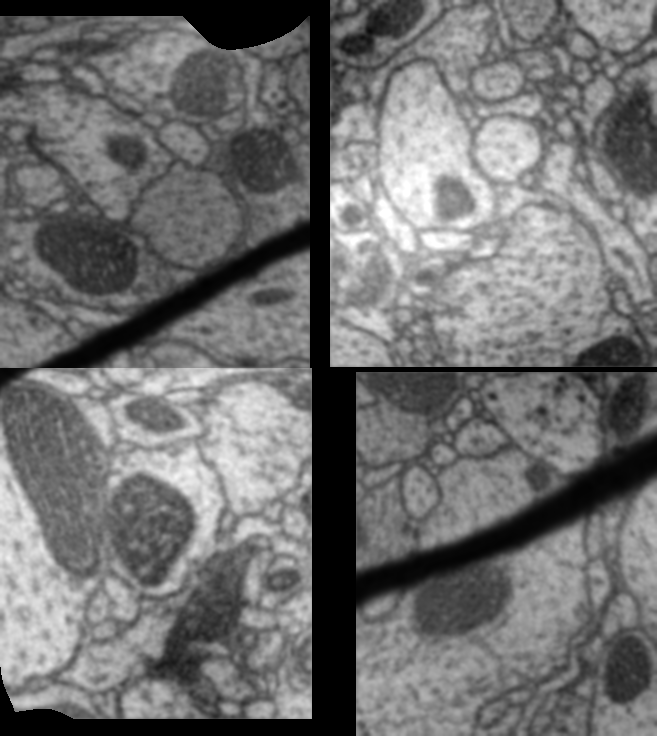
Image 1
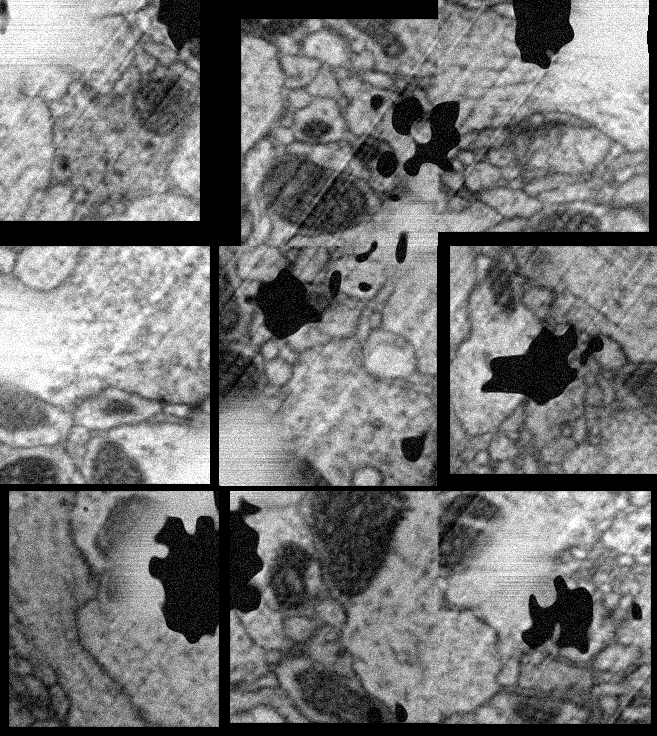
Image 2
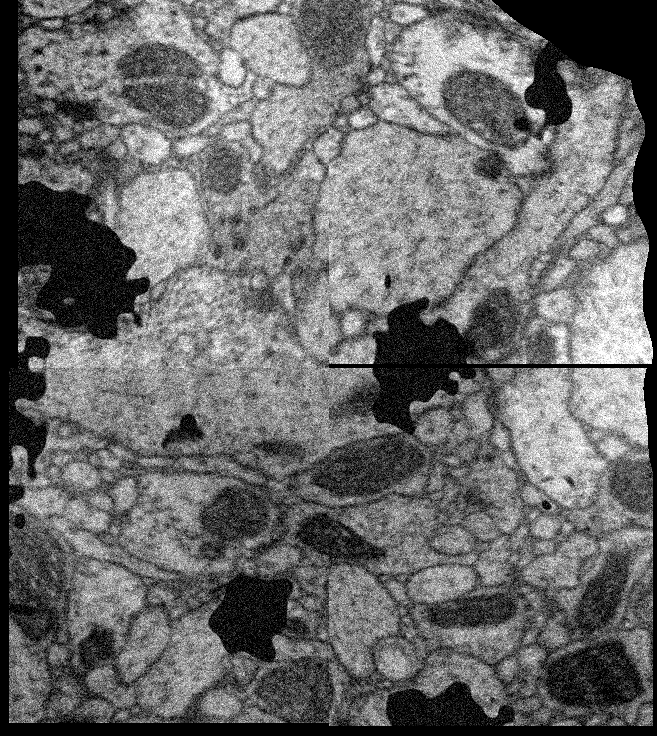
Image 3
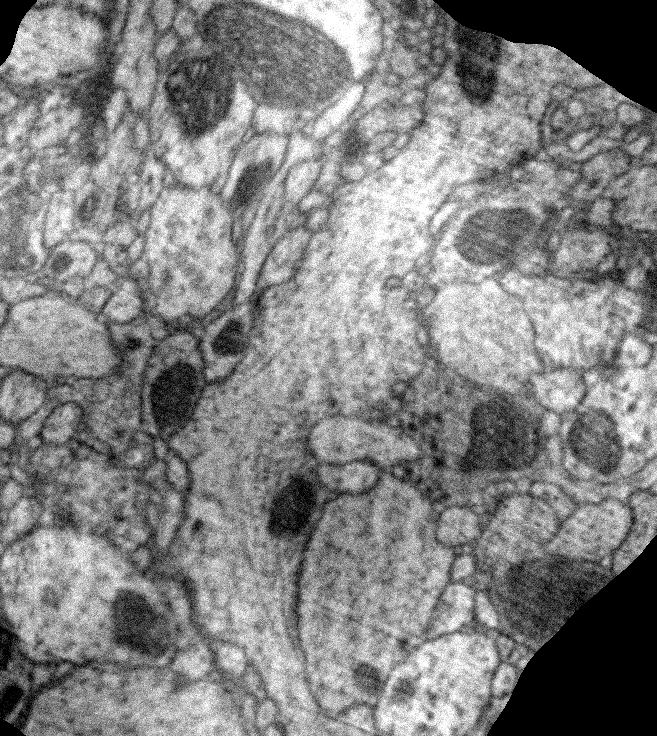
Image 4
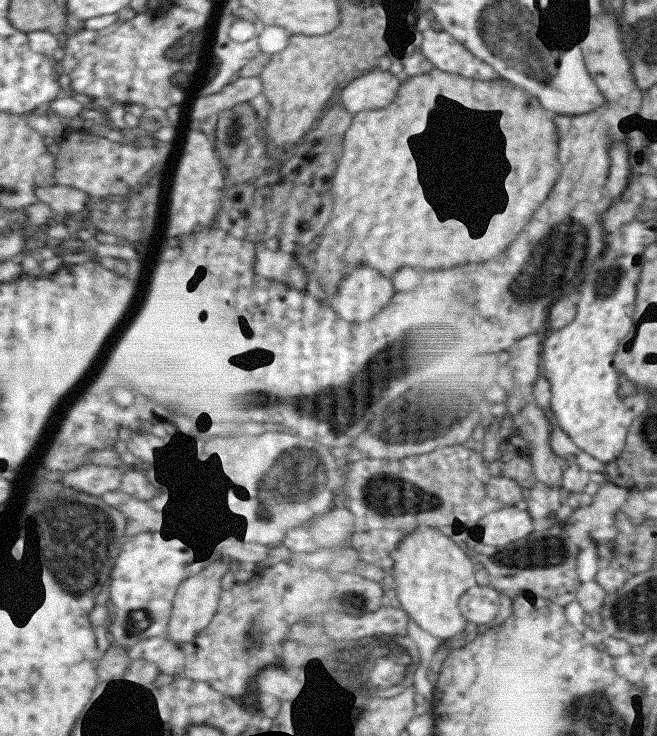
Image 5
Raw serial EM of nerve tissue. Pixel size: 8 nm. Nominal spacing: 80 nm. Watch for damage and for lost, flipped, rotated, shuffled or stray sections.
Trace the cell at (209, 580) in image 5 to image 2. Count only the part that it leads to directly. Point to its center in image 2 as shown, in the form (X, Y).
(265, 626)

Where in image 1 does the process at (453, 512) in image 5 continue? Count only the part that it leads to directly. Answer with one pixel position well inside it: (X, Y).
(456, 44)

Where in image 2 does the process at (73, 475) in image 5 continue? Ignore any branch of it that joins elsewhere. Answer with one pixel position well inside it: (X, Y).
(511, 204)

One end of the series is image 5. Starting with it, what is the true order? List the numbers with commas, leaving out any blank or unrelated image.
5, 3, 2, 4, 1

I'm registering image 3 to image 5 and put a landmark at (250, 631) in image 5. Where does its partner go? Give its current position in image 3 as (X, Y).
(206, 655)

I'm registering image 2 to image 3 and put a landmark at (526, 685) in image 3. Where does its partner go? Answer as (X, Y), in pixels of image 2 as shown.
(272, 382)

